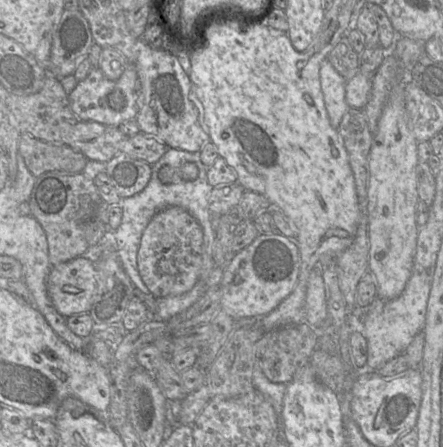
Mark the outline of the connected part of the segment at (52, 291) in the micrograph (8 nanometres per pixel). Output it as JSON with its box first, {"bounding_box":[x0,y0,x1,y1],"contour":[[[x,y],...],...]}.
{"bounding_box":[47,256,98,318],"contour":[[[80,256],[52,266],[47,290],[55,309],[65,318],[88,313],[98,294],[94,262]]]}

